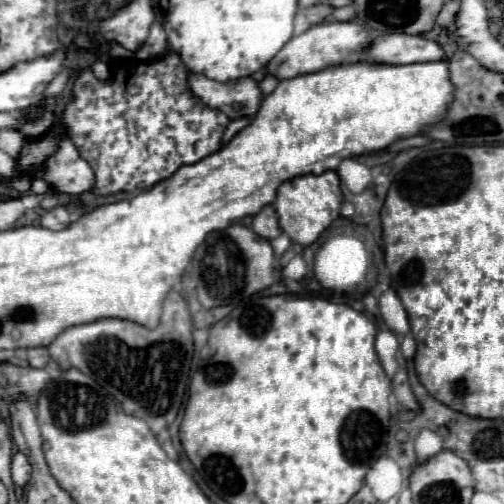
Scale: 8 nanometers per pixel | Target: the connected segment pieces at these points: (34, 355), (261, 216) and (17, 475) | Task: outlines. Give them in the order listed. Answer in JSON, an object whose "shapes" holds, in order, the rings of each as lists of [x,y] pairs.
{"shapes":[[[[33,347],[33,349],[27,349],[27,361],[31,367],[45,367],[47,361],[49,361],[49,351],[45,347]]],[[[271,205],[263,207],[255,217],[253,217],[253,231],[257,235],[263,235],[265,239],[275,239],[277,235],[281,235],[279,229],[279,221],[277,221],[277,213]]],[[[17,451],[17,453],[13,455],[11,471],[13,471],[13,481],[15,481],[15,485],[25,487],[25,483],[27,483],[29,477],[31,477],[31,463],[29,463],[29,459],[27,459],[25,453]]]]}

